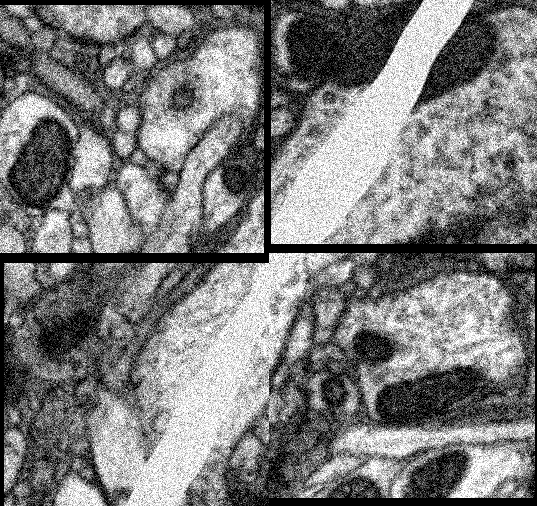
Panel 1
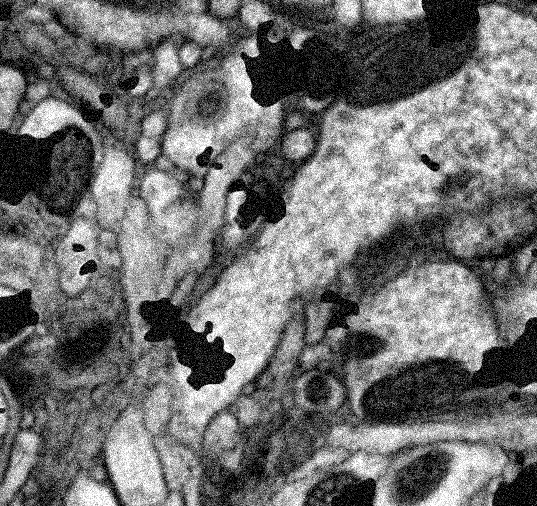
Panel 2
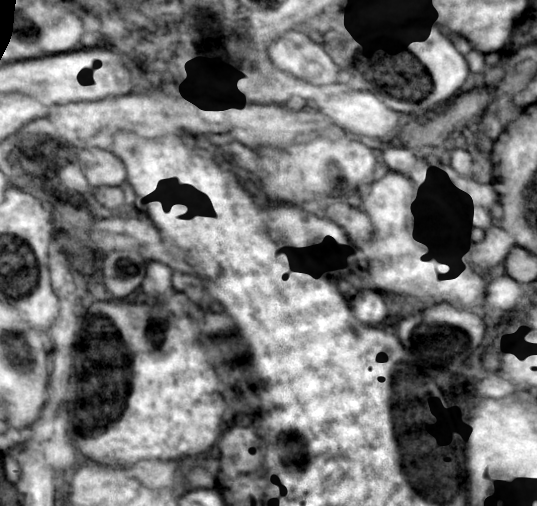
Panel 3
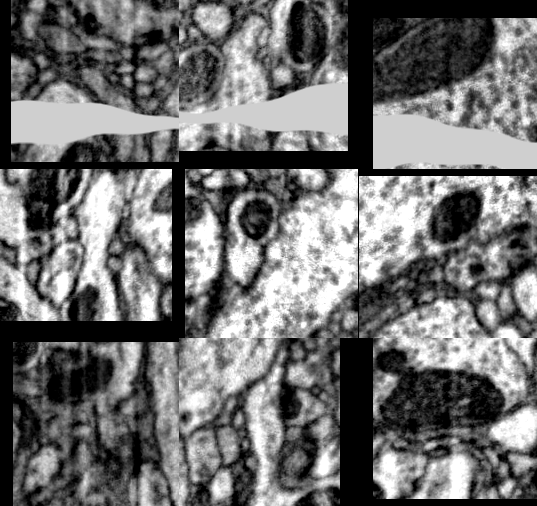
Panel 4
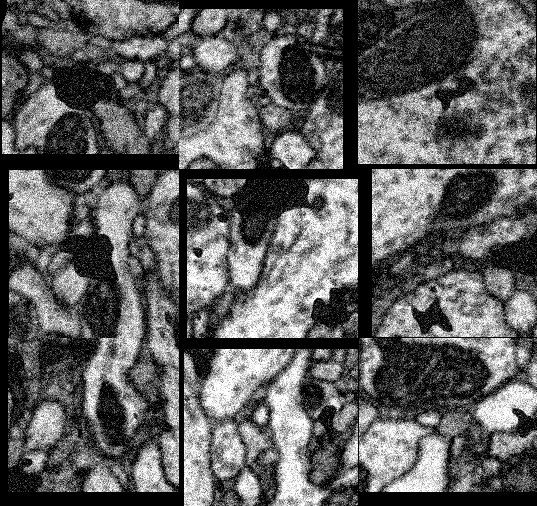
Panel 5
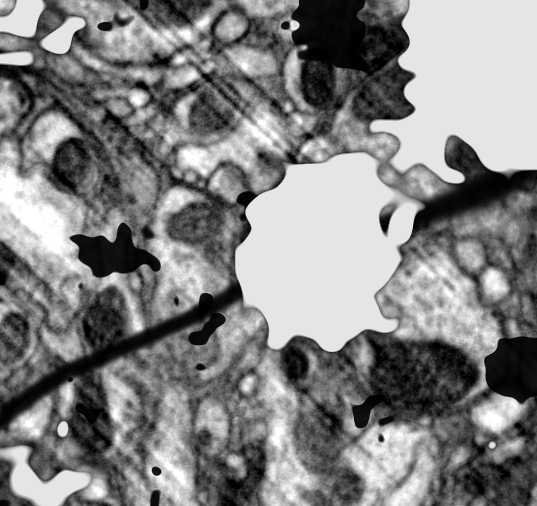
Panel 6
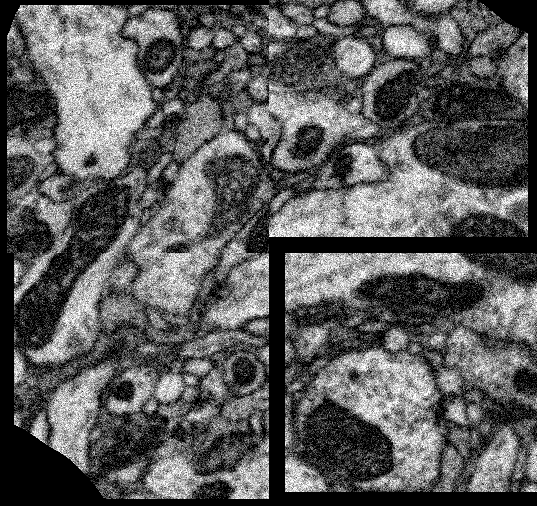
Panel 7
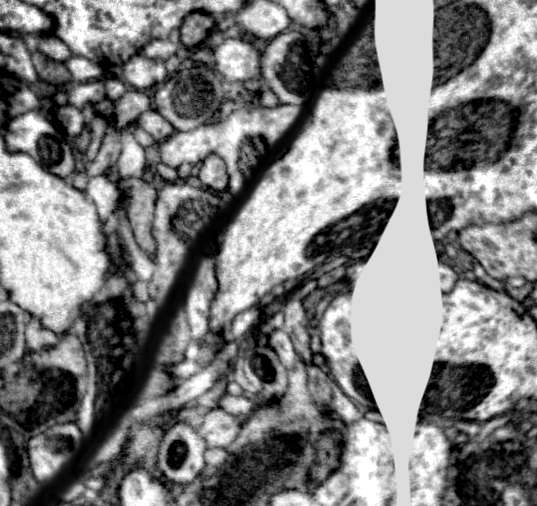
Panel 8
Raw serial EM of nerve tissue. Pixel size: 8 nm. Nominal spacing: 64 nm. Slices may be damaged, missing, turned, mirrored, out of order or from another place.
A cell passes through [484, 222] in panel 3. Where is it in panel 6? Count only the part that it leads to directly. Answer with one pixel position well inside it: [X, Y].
[175, 81]

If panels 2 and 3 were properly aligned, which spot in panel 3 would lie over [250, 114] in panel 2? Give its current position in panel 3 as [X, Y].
[408, 265]

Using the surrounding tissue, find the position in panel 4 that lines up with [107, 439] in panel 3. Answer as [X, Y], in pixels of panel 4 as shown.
[499, 382]

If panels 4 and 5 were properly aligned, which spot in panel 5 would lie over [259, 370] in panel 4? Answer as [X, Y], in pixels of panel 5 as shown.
[283, 365]

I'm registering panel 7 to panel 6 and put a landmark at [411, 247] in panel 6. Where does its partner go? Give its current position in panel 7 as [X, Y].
[406, 342]

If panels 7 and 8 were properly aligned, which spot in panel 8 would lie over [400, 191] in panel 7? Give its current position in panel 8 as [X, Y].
[329, 129]

